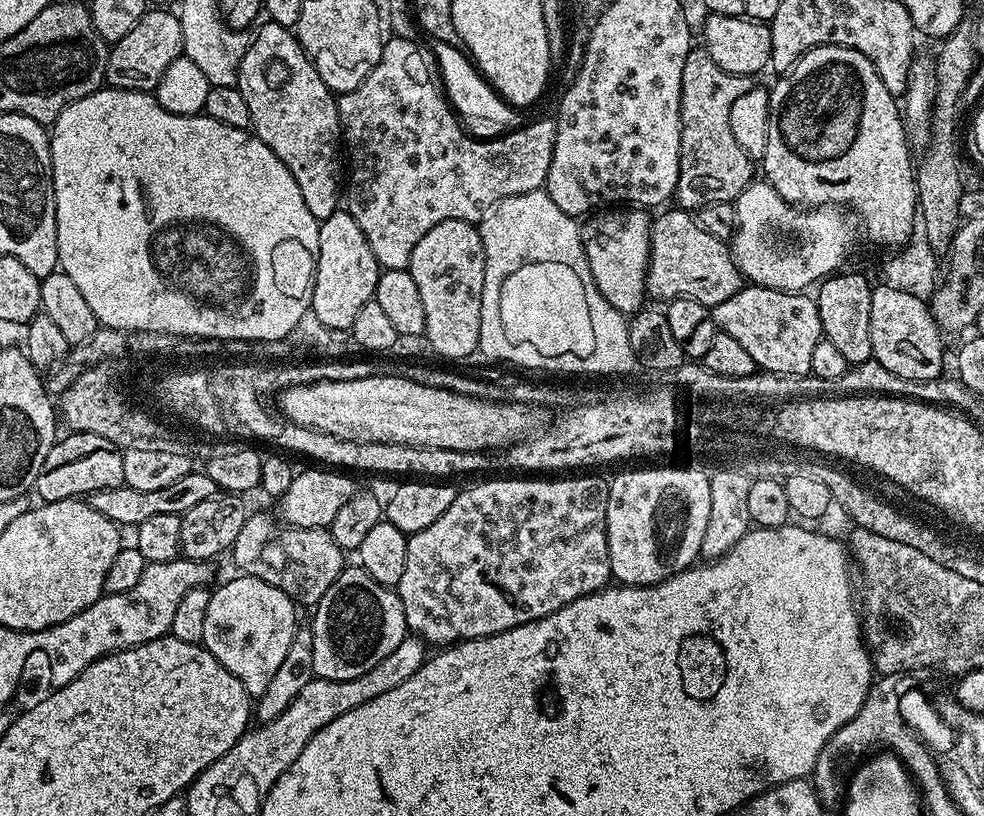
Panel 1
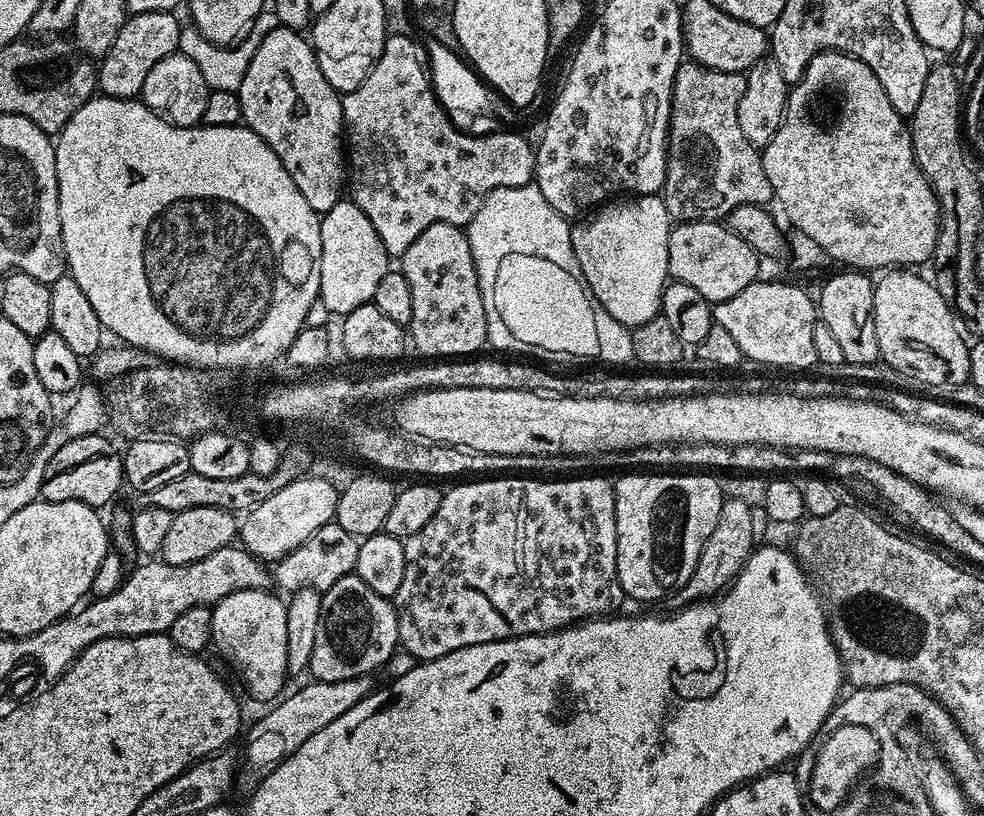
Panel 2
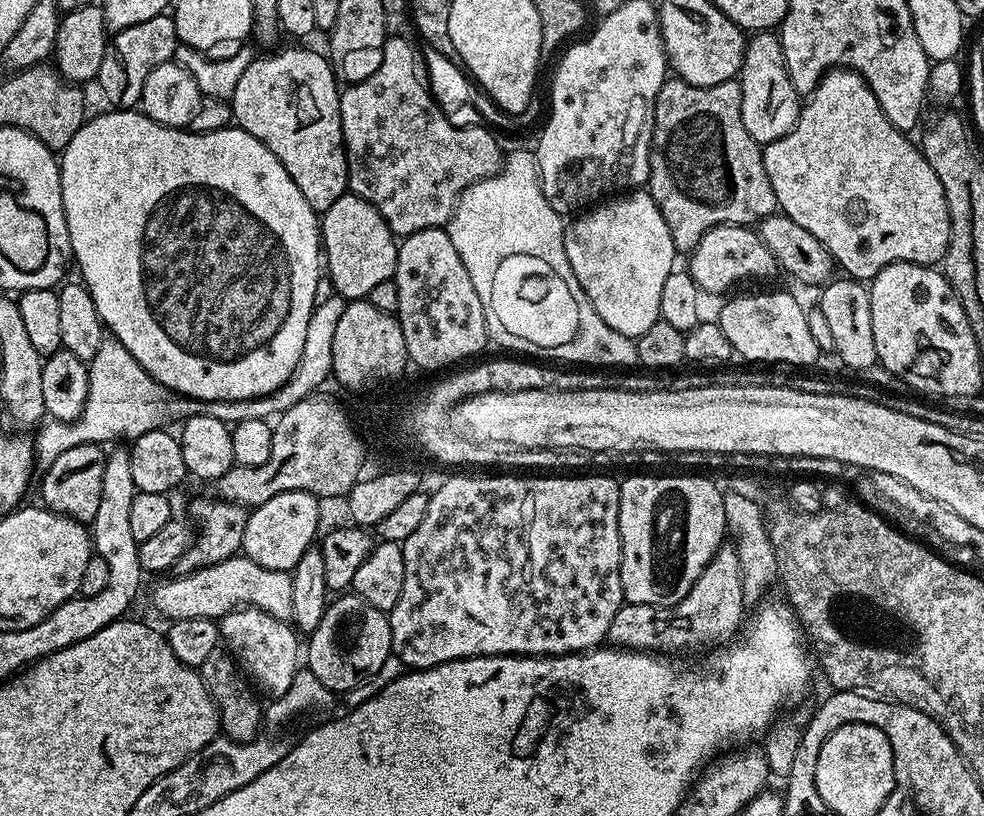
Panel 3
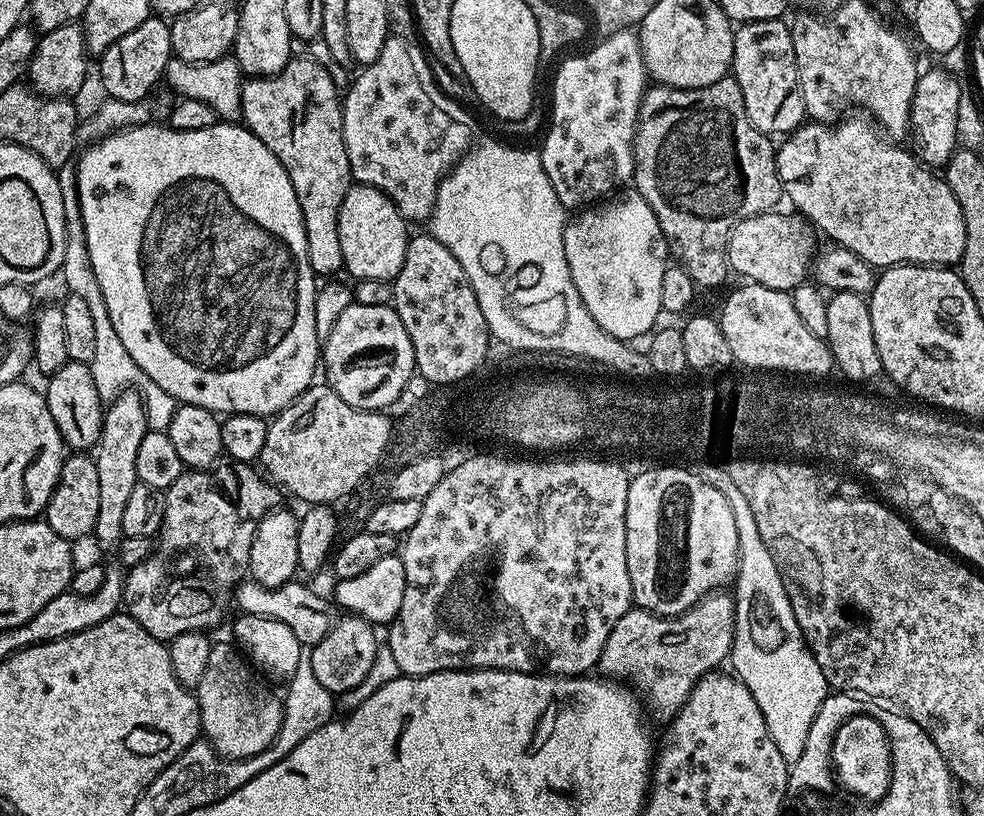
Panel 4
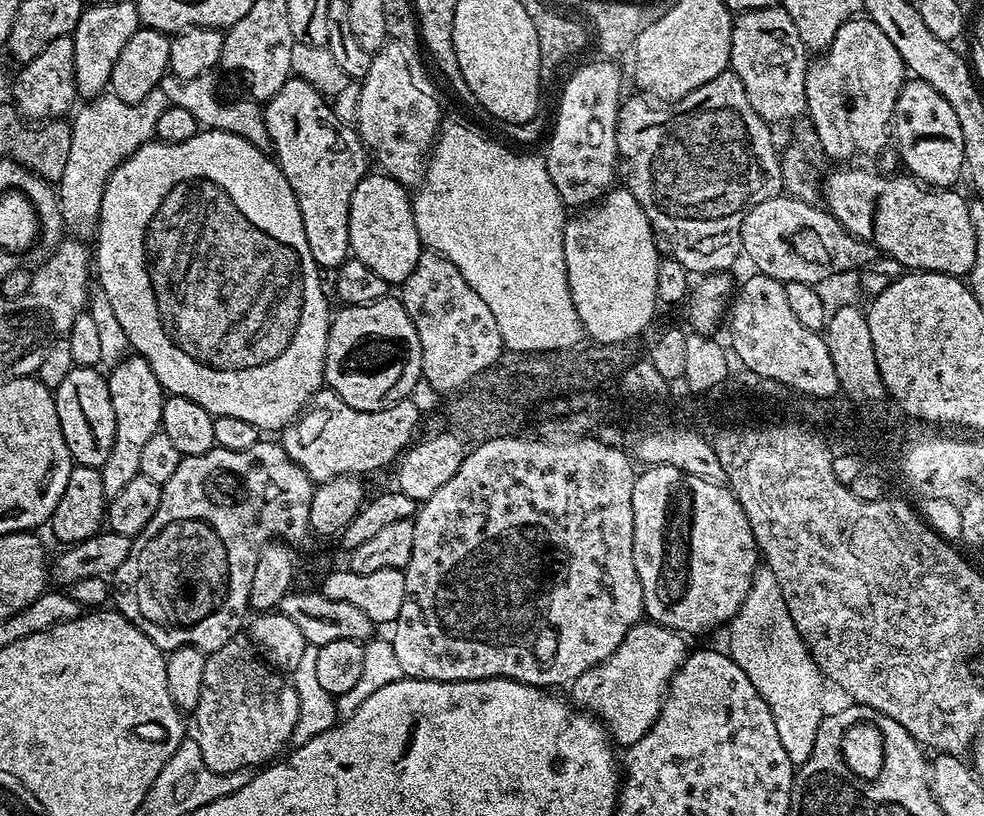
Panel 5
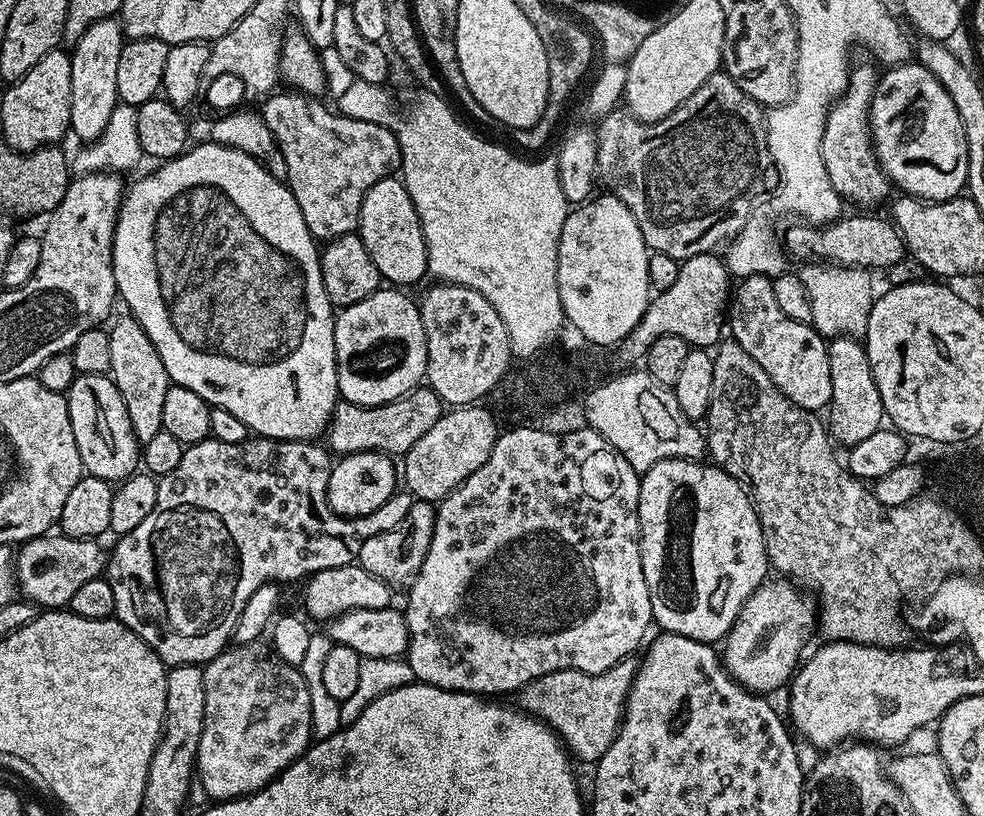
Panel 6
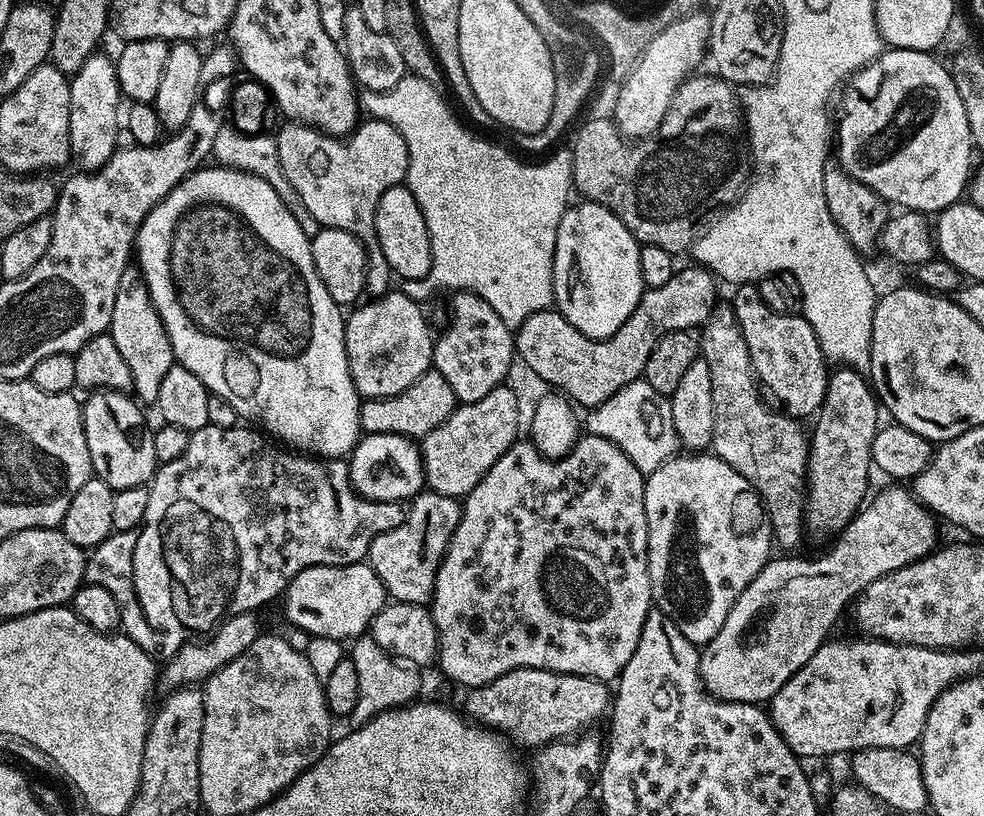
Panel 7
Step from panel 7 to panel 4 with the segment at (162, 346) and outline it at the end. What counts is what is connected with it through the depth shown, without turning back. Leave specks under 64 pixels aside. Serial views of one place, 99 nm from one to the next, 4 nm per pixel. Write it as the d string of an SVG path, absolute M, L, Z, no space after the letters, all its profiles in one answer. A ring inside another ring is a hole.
M129 390L118 394L104 410L104 429L94 449L94 459L98 466L98 522L94 533L104 548L115 549L119 545L124 531L122 530L122 514L130 493L137 484L136 463L138 462L138 446L142 438L149 432L148 415L144 398L139 392Z

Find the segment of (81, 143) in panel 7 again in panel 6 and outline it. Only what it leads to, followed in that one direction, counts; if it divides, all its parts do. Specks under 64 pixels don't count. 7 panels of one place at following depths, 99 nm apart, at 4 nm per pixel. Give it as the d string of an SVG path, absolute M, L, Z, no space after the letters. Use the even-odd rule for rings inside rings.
M116 18L99 20L78 38L71 49L72 69L70 70L70 132L80 142L91 142L106 130L106 122L116 109L120 99L118 94L118 58L126 43L124 29Z

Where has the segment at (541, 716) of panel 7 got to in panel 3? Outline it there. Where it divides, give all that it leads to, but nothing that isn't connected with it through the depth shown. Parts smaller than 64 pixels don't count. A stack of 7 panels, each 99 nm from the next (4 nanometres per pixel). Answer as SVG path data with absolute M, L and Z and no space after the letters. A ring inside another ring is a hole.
M725 542L720 545L706 570L702 570L698 582L694 582L690 594L686 594L682 602L669 608L626 602L618 614L614 614L614 622L610 622L606 640L609 645L617 648L653 654L684 652L687 648L711 649L731 641L737 635L744 608L743 574L738 564L736 546L735 543Z

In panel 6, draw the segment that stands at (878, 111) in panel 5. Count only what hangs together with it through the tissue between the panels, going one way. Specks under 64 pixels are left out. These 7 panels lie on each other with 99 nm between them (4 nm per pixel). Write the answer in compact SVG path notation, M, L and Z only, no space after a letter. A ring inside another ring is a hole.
M860 64L848 73L848 89L837 98L836 103L828 111L826 126L822 134L822 162L826 166L826 174L830 174L830 186L834 186L836 193L840 195L841 201L857 204L860 210L876 210L884 199L887 201L890 181L887 175L876 163L876 154L872 151L872 134L868 126L868 111L872 105L872 95L876 89L878 72L875 72L868 64Z

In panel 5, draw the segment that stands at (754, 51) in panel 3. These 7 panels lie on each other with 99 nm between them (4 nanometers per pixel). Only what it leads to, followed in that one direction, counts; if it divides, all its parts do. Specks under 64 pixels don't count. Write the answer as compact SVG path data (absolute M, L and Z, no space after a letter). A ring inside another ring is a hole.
M784 7L763 8L739 13L732 21L732 59L731 71L738 74L742 86L746 90L746 98L750 106L754 106L754 114L758 114L769 125L776 126L779 120L792 120L796 115L807 109L806 74L810 63L809 49L805 48L802 38L798 34L798 26L794 26L794 18Z

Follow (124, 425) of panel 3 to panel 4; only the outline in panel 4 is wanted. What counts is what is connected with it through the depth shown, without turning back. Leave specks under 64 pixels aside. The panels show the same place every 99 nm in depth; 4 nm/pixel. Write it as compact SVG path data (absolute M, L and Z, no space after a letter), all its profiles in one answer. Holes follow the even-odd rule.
M71 167L61 168L58 172L60 178L60 189L64 199L64 213L66 214L66 254L64 255L64 284L67 291L73 296L82 298L86 302L86 307L90 309L90 315L94 317L94 335L98 346L94 350L94 358L90 365L92 377L98 386L100 399L111 402L118 398L118 394L135 390L144 398L146 414L148 415L148 427L154 432L167 432L170 422L174 418L178 407L178 401L158 382L154 382L150 377L145 376L144 371L130 358L130 353L126 351L126 345L122 338L118 338L118 330L114 330L114 322L110 322L110 314L106 310L106 298L102 298L102 286L98 286L98 278L94 278L94 266L90 266L90 254L86 250L86 234L84 233L84 223L80 217L80 198L76 195L76 177Z

